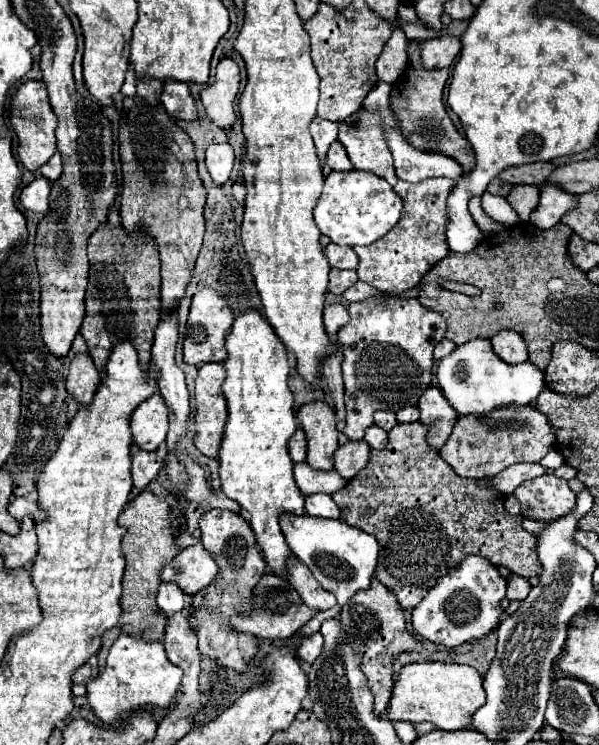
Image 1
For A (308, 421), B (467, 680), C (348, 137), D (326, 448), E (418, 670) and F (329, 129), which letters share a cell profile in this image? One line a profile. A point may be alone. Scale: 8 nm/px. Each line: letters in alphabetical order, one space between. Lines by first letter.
A D
B E
C
F

